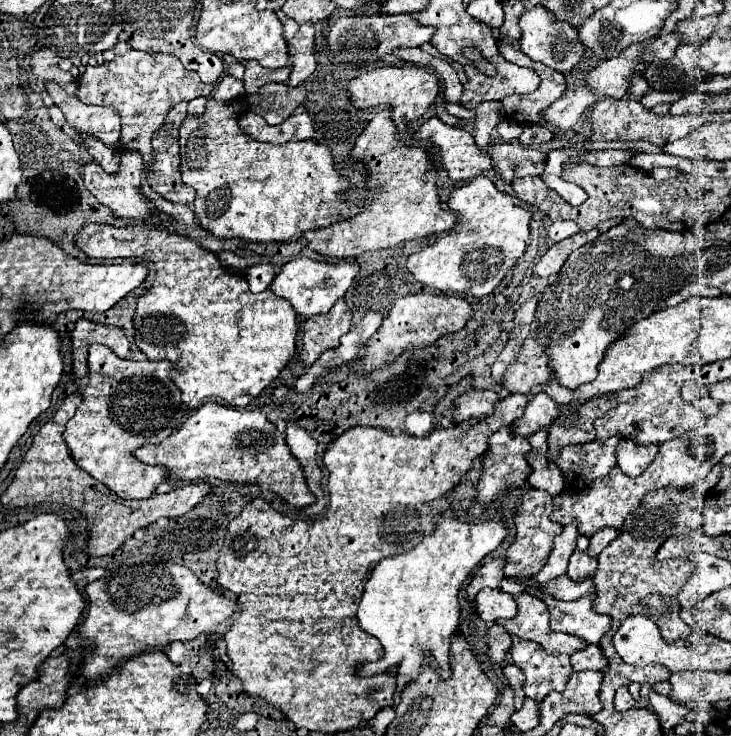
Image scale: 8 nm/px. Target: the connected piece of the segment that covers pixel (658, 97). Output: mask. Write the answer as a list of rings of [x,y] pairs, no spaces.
[[[648,92],[640,102],[648,108],[656,106],[658,102],[676,102],[678,98],[682,98],[684,94],[682,92]]]

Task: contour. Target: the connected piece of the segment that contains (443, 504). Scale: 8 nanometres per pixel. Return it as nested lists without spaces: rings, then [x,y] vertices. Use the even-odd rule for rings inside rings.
[[[452,494],[436,500],[432,508],[438,508],[442,514],[436,520],[434,534],[426,536],[420,546],[408,554],[384,558],[366,582],[366,590],[358,606],[358,626],[366,634],[378,638],[384,648],[380,660],[362,664],[358,672],[364,676],[376,676],[394,670],[398,678],[398,692],[412,684],[428,666],[434,666],[440,678],[450,678],[448,650],[450,640],[458,630],[460,586],[480,564],[480,560],[496,550],[508,536],[500,514],[492,520],[484,520],[482,524],[460,522],[452,510]],[[422,654],[434,656],[436,662],[432,664]]]

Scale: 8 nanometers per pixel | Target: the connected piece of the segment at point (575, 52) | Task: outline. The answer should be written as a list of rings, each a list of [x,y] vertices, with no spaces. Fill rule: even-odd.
[[[536,6],[520,18],[520,28],[522,28],[522,40],[520,40],[520,50],[532,58],[534,62],[542,62],[550,68],[554,68],[560,74],[570,74],[576,70],[576,66],[582,62],[584,56],[584,46],[580,46],[576,38],[576,30],[570,24],[558,22],[548,10],[542,6]]]

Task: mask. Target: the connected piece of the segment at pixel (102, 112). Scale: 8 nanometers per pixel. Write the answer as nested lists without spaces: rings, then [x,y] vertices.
[[[46,82],[46,92],[52,96],[54,106],[58,106],[68,124],[76,132],[86,132],[106,146],[116,148],[120,140],[120,116],[108,106],[88,106],[80,104],[76,96],[68,96],[56,82]]]

